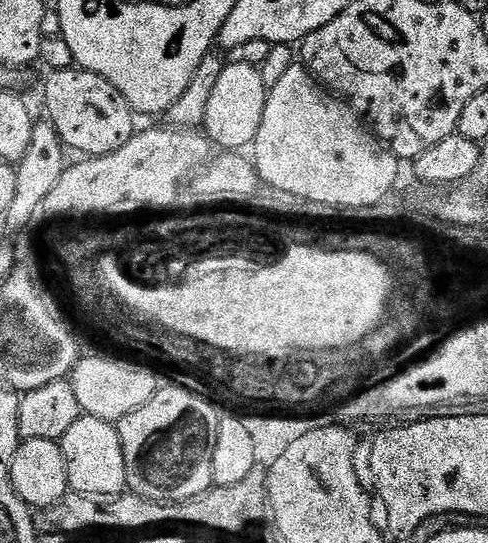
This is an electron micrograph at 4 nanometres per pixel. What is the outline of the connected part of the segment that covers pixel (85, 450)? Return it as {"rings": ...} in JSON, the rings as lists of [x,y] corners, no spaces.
{"rings":[[[82,414],[81,417],[71,425],[71,429],[59,440],[63,461],[67,465],[67,477],[69,478],[70,492],[78,495],[120,495],[126,490],[127,469],[125,468],[125,450],[121,444],[122,432],[117,431],[112,422],[100,419],[94,415]]]}

